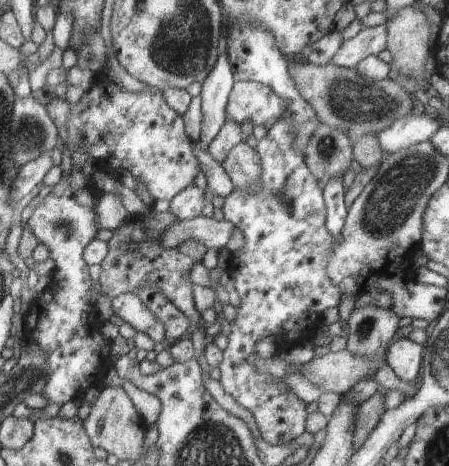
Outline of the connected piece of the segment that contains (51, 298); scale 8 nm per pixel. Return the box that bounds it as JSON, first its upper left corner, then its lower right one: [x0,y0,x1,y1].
[23,194,113,406]

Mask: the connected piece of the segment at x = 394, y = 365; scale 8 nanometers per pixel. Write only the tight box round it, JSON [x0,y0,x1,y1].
[385,338,423,383]

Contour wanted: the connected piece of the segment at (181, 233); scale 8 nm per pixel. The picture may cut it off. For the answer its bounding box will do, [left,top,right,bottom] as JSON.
[159,215,236,251]

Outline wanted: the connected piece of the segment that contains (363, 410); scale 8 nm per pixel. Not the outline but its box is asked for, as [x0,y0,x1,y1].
[355,389,386,450]

